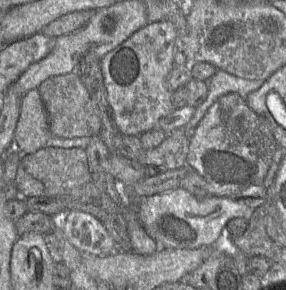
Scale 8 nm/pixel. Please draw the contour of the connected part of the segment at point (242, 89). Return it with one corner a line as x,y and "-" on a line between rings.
218,70
211,79
208,80
208,95
203,103
196,107
195,113
186,125
189,129
196,129
208,109
222,95
235,92
244,100
247,96
259,89
265,80
249,80
237,77
224,70

